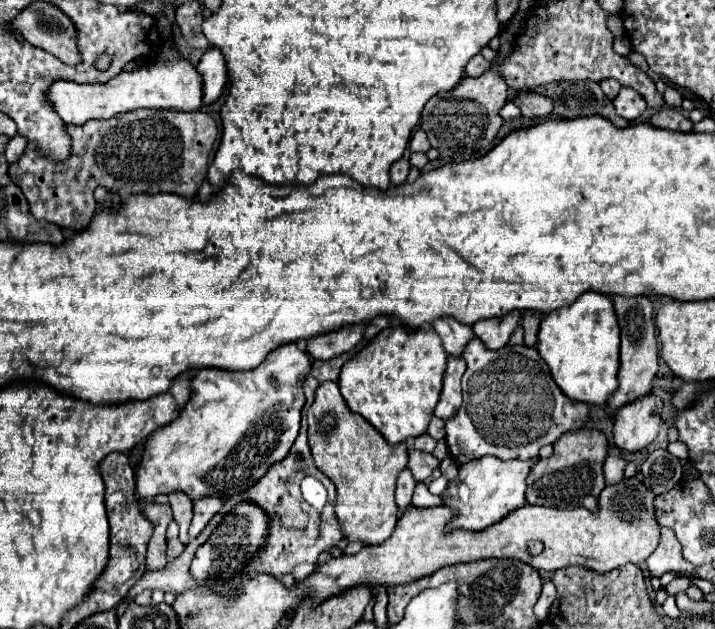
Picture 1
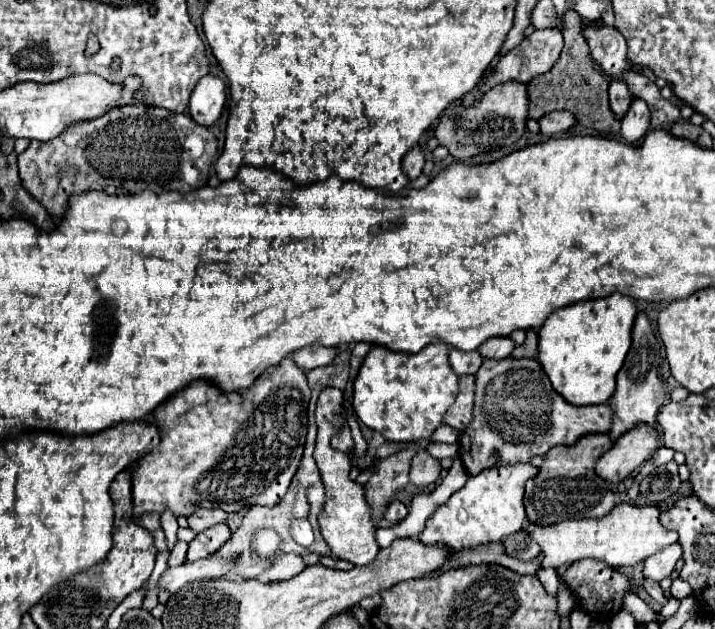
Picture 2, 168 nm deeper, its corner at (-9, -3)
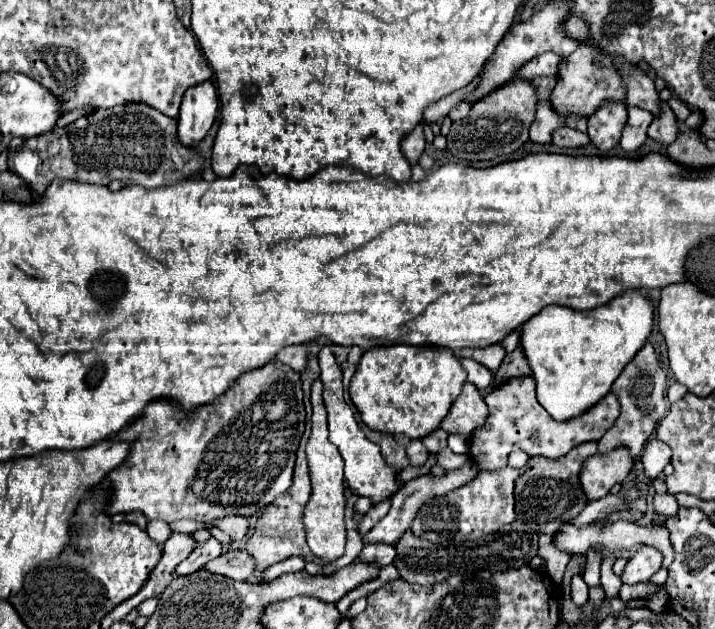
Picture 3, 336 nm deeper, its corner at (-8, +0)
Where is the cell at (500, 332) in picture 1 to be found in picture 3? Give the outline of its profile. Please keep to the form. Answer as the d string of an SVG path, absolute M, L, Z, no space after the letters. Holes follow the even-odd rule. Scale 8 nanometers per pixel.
M492 344L488 348L464 348L460 352L460 356L464 358L472 358L476 362L480 362L482 366L486 366L490 372L496 372L502 358L506 356L506 350L502 344Z

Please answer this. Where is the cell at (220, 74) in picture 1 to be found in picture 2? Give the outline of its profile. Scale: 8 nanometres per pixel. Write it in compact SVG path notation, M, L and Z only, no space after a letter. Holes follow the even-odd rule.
M205 75L191 93L189 117L203 127L211 127L221 115L225 99L225 83L219 77Z

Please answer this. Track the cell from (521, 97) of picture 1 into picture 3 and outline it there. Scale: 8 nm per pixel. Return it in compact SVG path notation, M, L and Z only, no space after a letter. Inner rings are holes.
M562 126L558 128L554 134L552 134L552 142L560 148L578 148L578 146L584 146L590 142L590 138L576 130L576 128L568 128L568 126Z

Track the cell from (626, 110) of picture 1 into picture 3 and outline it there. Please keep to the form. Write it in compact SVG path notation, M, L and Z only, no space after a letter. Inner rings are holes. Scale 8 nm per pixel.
M628 106L628 122L626 122L622 138L620 138L620 146L626 152L634 152L644 144L646 130L648 130L652 118L654 116L648 110L642 110L638 106Z

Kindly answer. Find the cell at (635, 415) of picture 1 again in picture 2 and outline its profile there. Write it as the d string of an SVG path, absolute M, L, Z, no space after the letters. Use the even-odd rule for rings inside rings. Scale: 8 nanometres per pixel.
M639 425L621 435L615 445L605 455L601 455L595 465L595 473L609 483L619 483L627 479L643 461L651 459L657 445L657 429Z

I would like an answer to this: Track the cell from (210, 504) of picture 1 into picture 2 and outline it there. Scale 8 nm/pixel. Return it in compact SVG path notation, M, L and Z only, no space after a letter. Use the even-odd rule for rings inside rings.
M215 525L211 529L205 529L203 533L197 533L197 537L189 543L187 563L213 555L229 537L231 537L231 531L227 525Z

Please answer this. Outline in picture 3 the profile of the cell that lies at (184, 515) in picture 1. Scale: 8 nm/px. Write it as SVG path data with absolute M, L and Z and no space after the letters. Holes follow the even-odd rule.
M224 516L220 520L216 520L216 526L226 532L232 540L240 540L244 538L244 534L248 532L250 524L248 524L248 518L244 516Z

